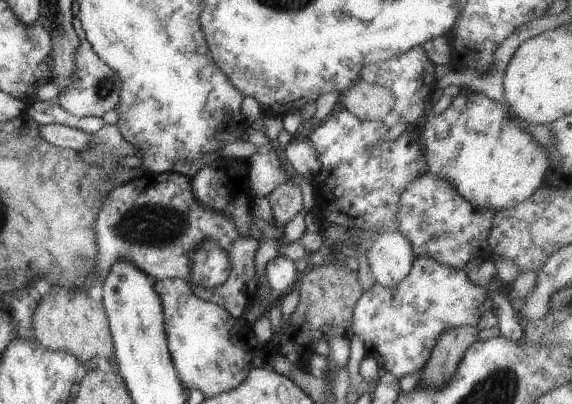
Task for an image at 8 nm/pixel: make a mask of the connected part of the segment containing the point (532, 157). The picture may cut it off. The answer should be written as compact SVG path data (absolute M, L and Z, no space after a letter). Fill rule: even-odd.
M462 90L443 113L424 119L418 134L423 140L426 173L449 179L454 189L475 209L495 209L499 212L521 205L537 189L542 188L549 177L549 157L545 147L533 140L529 133L525 133L525 129L519 125L519 118L511 109L497 101L493 103L493 99L480 92Z

